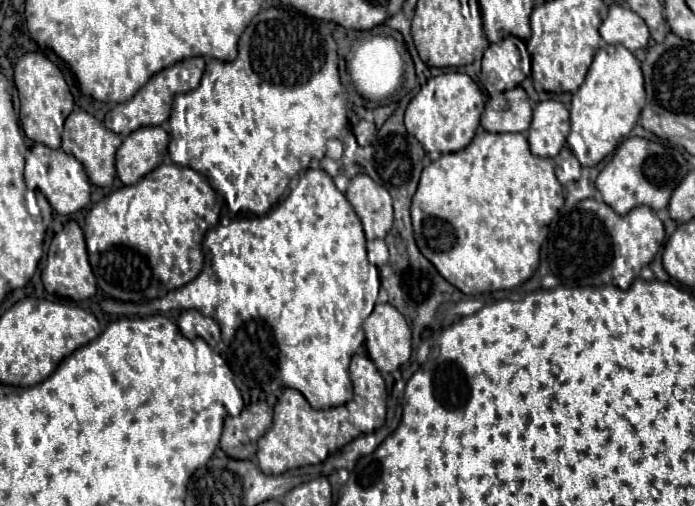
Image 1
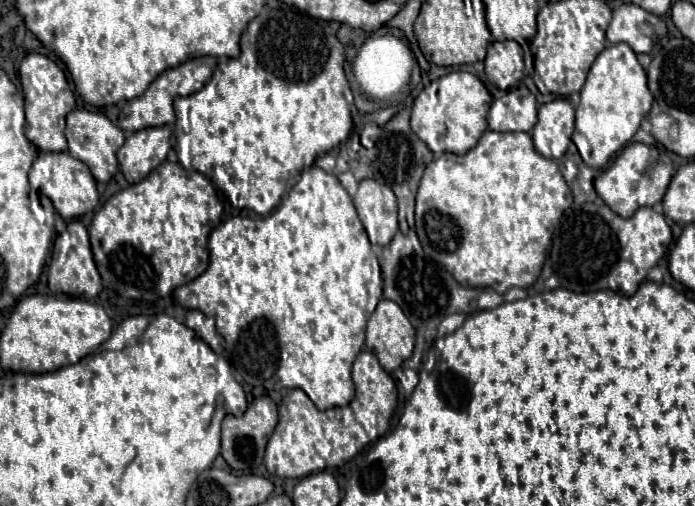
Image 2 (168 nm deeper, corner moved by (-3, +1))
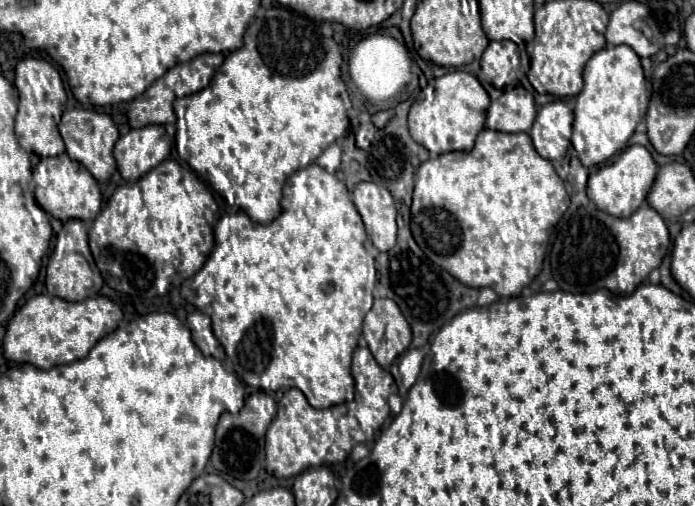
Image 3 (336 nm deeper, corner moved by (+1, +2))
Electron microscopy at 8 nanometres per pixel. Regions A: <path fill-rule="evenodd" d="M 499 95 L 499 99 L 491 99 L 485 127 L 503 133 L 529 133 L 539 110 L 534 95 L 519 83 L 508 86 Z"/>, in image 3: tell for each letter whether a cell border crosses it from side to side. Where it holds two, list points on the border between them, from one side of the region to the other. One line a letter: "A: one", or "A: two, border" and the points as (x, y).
A: one

